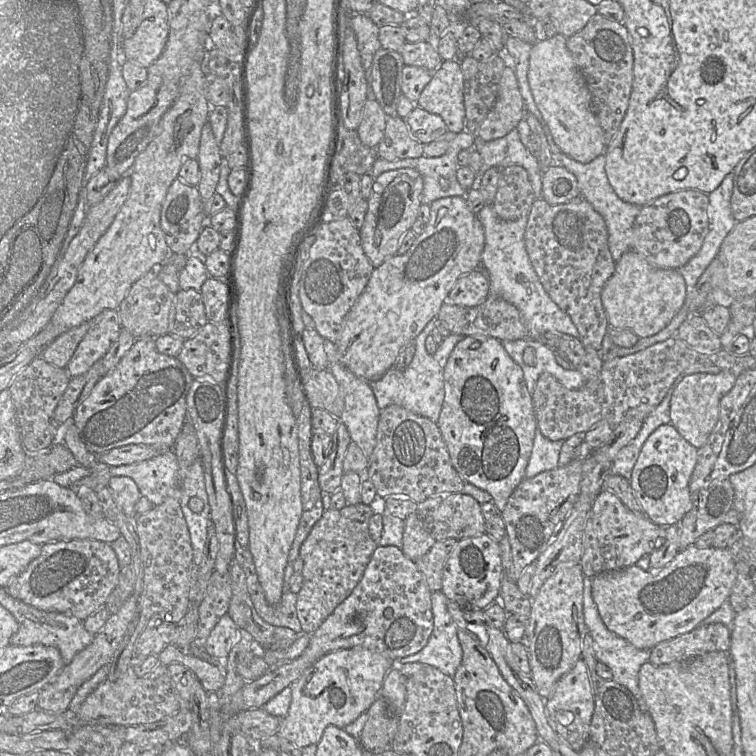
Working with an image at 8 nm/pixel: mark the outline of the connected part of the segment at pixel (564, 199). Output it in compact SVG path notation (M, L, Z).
M561 165L549 167L542 175L542 199L550 205L566 204L581 195L575 175Z

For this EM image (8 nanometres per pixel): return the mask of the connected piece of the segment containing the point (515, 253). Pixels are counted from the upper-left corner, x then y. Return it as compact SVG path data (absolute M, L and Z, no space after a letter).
M490 203L485 205L477 216L484 228L482 265L490 280L490 292L502 297L519 310L531 339L541 340L545 332L578 337L578 330L570 316L551 299L530 261L525 244L528 216L521 216L514 221L502 220Z

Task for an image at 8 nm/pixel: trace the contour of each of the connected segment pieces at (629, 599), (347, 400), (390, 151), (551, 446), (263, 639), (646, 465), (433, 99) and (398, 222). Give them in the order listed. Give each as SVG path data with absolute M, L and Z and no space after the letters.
M690 546L658 573L632 565L626 568L601 572L592 580L592 596L607 628L626 639L638 649L651 650L655 645L688 633L728 600L736 579L735 564L727 549L696 548Z
M325 339L325 351L329 360L329 370L337 380L344 398L344 409L339 421L347 427L351 440L358 445L363 454L370 459L375 445L381 409L377 405L370 383L354 375L341 362L335 343Z
M387 116L383 138L375 149L377 156L387 161L418 158L424 154L424 144L411 135L405 120L398 116Z
M536 430L532 452L526 467L525 479L559 467L558 461L564 440L552 441Z
M235 560L230 569L231 599L227 614L239 627L247 631L255 642L267 650L282 650L290 647L298 634L283 627L265 622L256 612L250 599L245 573Z
M671 424L659 426L645 441L630 484L644 515L653 523L661 527L677 525L692 508L689 481L697 463L697 450Z
M459 60L442 61L416 104L439 115L449 132L458 134L466 129L464 75Z
M413 168L386 171L375 178L365 221L360 229L364 253L374 268L398 253L403 236L417 219L422 191L423 178Z

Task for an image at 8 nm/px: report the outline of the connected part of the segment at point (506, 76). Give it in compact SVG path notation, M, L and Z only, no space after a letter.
M508 64L501 75L497 100L477 130L477 136L491 141L517 128L525 116L525 104L513 66Z

